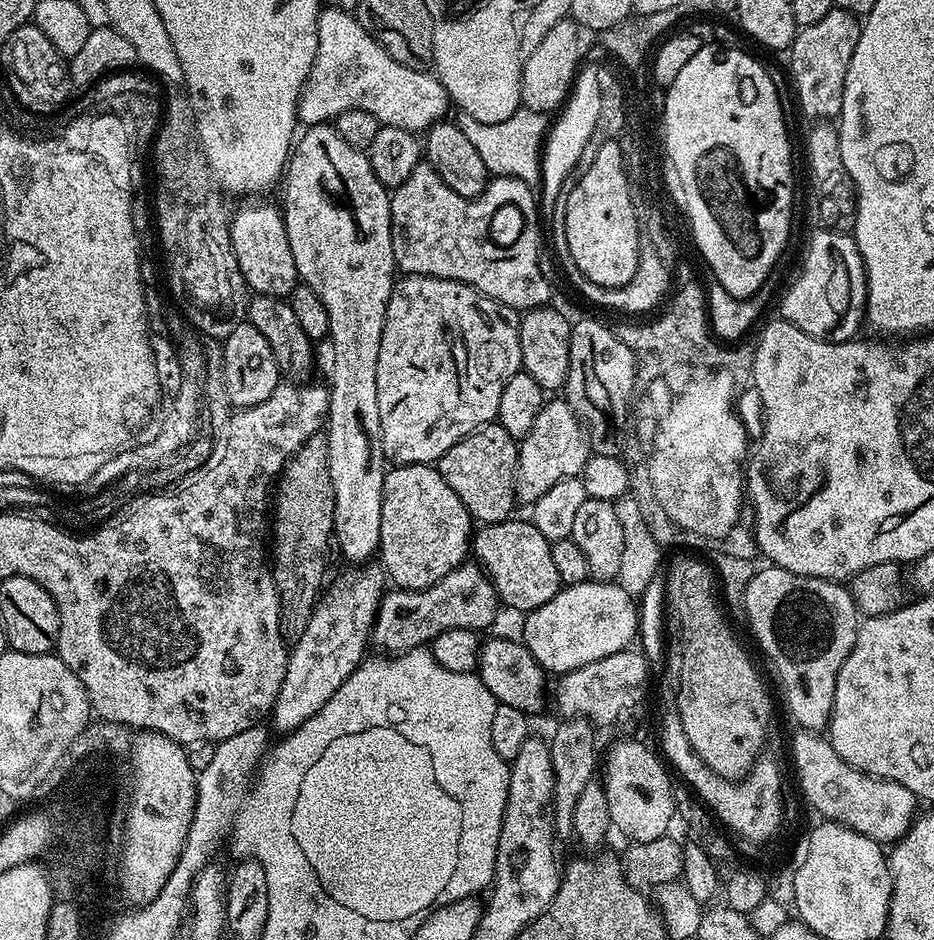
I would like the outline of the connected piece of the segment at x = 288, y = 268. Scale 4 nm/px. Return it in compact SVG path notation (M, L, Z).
M252 204L231 213L226 236L240 267L240 273L249 289L257 296L291 297L296 289L298 277L294 266L294 254L290 254L290 242L286 234L281 209L272 204Z

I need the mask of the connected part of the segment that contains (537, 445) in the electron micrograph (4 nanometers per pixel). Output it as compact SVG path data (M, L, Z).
M563 398L545 399L534 426L519 441L516 450L516 498L521 505L531 506L554 482L567 476L580 476L590 455L586 429Z

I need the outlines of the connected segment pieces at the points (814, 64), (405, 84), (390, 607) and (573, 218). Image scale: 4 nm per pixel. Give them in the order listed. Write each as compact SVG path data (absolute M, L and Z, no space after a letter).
M834 6L826 18L799 29L792 39L792 80L800 95L801 110L813 116L813 121L828 122L839 117L846 70L850 70L850 58L854 58L861 27L861 21L853 13Z
M325 7L318 18L318 50L310 74L300 90L300 105L296 108L299 123L304 126L323 124L341 116L346 110L360 108L374 114L381 125L398 126L413 134L427 133L433 124L441 123L450 109L448 91L431 71L411 68L394 58L366 29L356 21L351 11Z
M465 562L429 588L389 591L380 602L370 640L384 654L408 652L427 645L438 634L451 628L488 628L495 622L496 611L501 611L501 608L496 588L482 571L481 565Z
M611 140L602 142L598 154L587 161L586 167L584 173L579 173L580 181L567 189L562 200L566 242L570 256L590 282L599 288L620 288L638 270L639 232L630 192L624 189L626 175L618 146Z

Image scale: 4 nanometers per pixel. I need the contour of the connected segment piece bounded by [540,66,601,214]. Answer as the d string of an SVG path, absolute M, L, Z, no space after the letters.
M584 66L577 71L572 90L559 109L558 115L555 117L557 120L553 119L548 129L540 162L540 184L542 189L544 188L542 208L543 211L545 208L545 213L551 214L561 203L562 193L569 183L568 175L572 171L575 173L577 171L576 163L581 163L584 160L584 151L588 149L590 134L594 134L595 123L601 107L598 80L595 78L595 74L596 68L592 66L590 68Z

